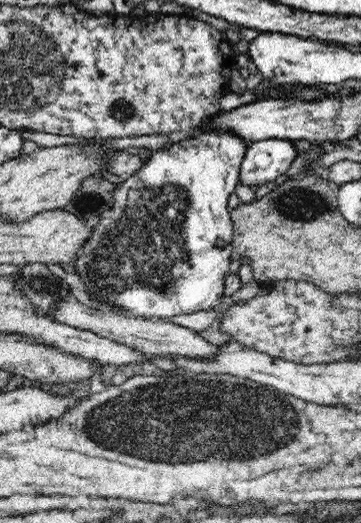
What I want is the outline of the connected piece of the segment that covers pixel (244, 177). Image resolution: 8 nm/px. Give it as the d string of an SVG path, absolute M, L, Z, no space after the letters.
M265 139L249 144L239 173L239 183L255 191L291 167L295 161L295 146L287 139Z

